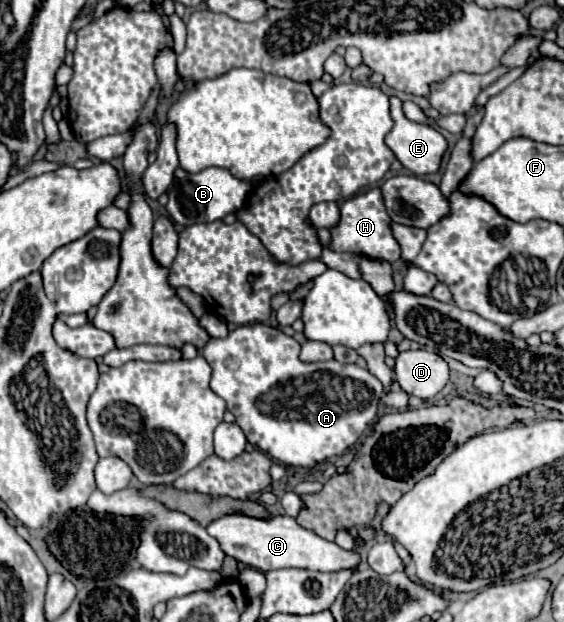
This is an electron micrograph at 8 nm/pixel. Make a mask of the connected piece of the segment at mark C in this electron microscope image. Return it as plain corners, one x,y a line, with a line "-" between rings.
236,512
212,520
206,526
206,532
218,538
226,556
260,572
268,572
276,568
310,568
320,572
336,572
342,568
358,566
360,562
360,556
356,552
342,550
338,544
316,536
312,530
298,526
296,520
290,516
252,518

